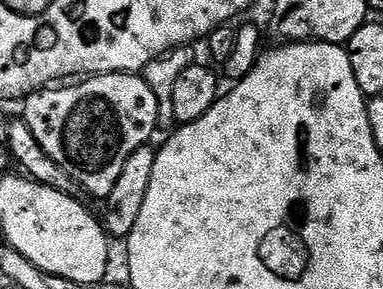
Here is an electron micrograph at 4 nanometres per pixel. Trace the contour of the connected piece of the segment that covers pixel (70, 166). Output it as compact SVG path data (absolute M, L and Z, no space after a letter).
M104 72L101 76L88 76L66 86L48 86L31 93L21 107L22 119L26 120L33 138L41 142L41 150L45 150L88 197L106 198L117 178L121 178L121 170L125 170L125 162L129 162L133 150L148 147L152 143L151 135L159 128L157 96L149 90L149 82L145 82L142 75L130 72Z

